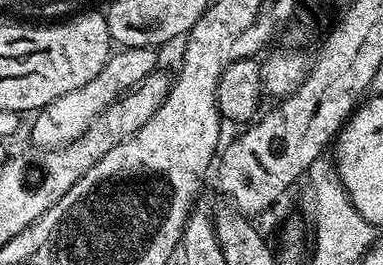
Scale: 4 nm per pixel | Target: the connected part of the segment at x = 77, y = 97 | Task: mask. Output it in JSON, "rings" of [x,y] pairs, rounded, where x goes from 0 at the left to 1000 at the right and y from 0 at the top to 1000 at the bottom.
{"rings":[[[324,177],[300,189],[277,242],[230,306],[230,321],[209,321],[209,336],[188,336],[188,351],[167,351],[146,366],[125,400],[107,408],[97,438],[99,468],[81,487],[78,509],[97,551],[110,562],[138,562],[175,540],[196,540],[266,423],[326,347],[352,332],[381,287],[407,264],[415,196],[397,177]]]}

